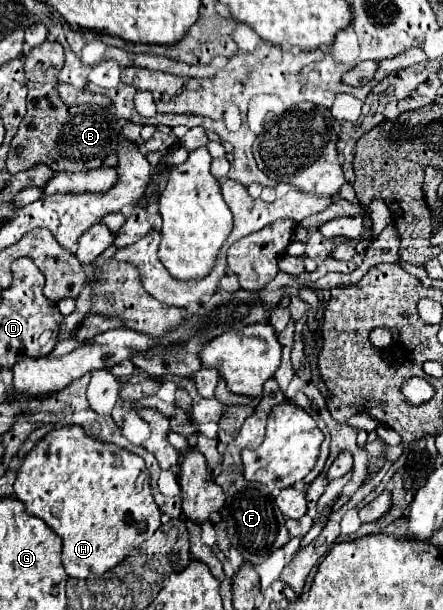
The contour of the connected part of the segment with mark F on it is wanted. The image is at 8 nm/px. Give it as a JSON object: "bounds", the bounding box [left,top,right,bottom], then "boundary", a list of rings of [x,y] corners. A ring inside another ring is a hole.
{"bounds":[214,379,290,565],"boundary":[[[268,379],[264,383],[264,395],[256,407],[256,411],[252,413],[252,417],[248,417],[238,433],[238,437],[234,441],[228,443],[224,457],[222,457],[222,473],[214,479],[228,495],[224,511],[222,511],[222,521],[226,525],[226,533],[230,537],[230,543],[242,553],[242,557],[254,565],[262,563],[266,557],[270,557],[276,549],[284,547],[286,541],[290,539],[288,531],[286,531],[286,519],[280,513],[280,509],[276,511],[276,505],[272,507],[272,497],[268,493],[262,493],[262,489],[248,493],[248,483],[242,477],[242,461],[240,461],[240,451],[250,447],[256,449],[262,439],[264,439],[264,429],[266,429],[266,417],[270,413],[270,409],[278,403],[284,403],[286,397],[282,393],[282,389],[278,387],[276,379]],[[274,519],[274,521],[272,521]]]}

